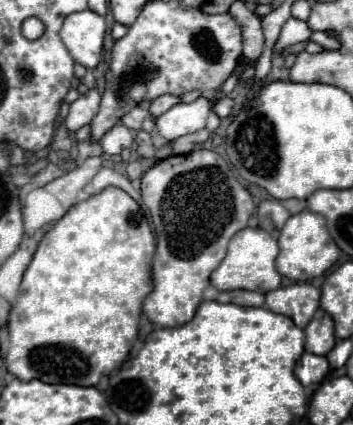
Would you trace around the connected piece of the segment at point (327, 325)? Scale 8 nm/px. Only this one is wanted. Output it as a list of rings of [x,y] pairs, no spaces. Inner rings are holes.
[[[317,310],[305,328],[305,352],[325,356],[337,344],[333,332],[333,318],[325,310]]]

